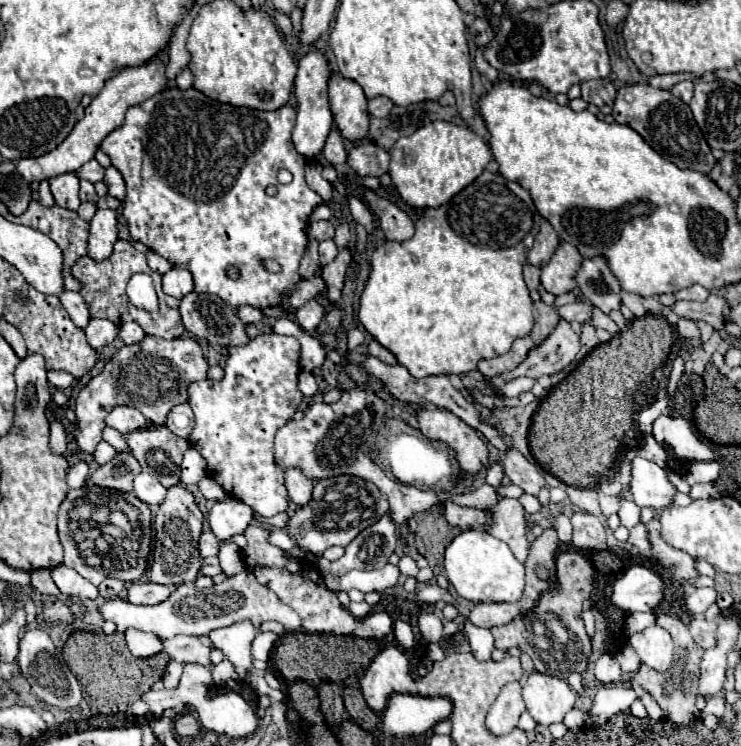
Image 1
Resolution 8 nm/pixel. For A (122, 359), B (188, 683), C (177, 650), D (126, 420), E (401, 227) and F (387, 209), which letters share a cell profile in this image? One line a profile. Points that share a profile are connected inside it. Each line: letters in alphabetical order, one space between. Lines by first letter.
A
B
C
D
E F

